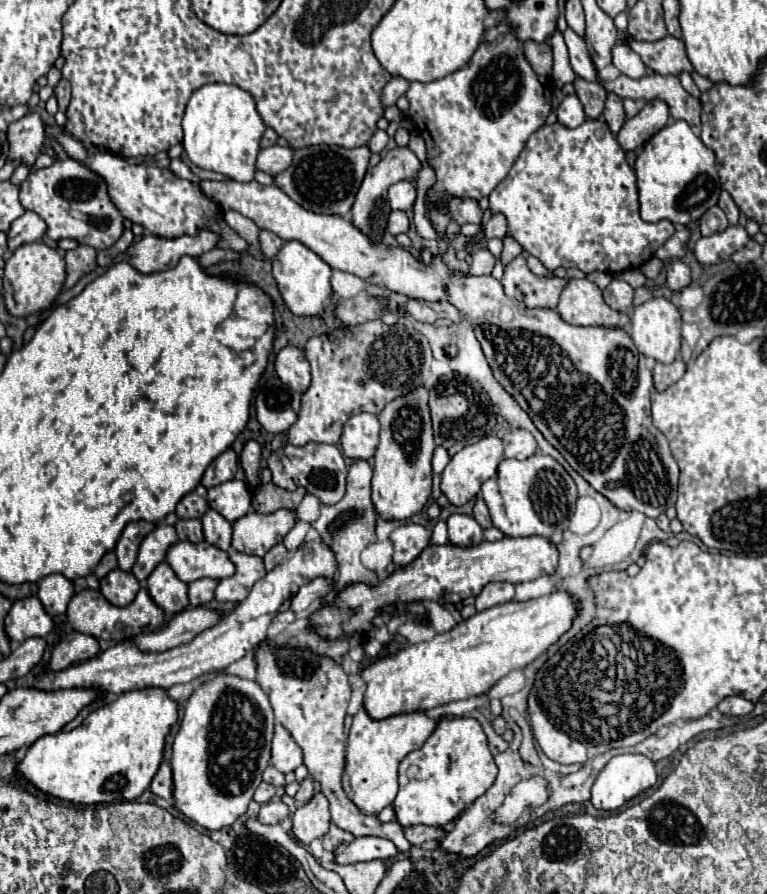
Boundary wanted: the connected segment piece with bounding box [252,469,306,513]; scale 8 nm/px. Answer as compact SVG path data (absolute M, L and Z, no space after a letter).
M264 469L260 473L260 479L262 479L262 485L258 489L254 489L254 497L252 497L252 505L260 513L272 513L272 511L278 511L282 507L296 509L306 493L306 489L302 489L302 487L298 487L294 491L286 491L286 489L276 487L272 483L268 469Z

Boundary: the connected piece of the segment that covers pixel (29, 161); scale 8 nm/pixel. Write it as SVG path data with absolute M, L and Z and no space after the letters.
M36 113L14 121L8 127L8 161L18 161L34 167L34 161L42 149L46 133L42 133L42 119Z

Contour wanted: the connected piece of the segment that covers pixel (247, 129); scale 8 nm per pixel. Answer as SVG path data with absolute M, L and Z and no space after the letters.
M208 83L196 89L186 105L182 119L184 139L182 147L188 159L206 171L222 173L234 181L252 181L256 171L256 157L260 151L260 137L264 133L254 99L244 89L226 83Z

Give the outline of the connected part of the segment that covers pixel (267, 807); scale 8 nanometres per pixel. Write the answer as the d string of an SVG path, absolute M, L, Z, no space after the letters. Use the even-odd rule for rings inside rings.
M272 799L268 803L262 803L260 813L258 813L258 821L262 821L264 825L282 823L286 817L288 817L288 807L280 799Z

